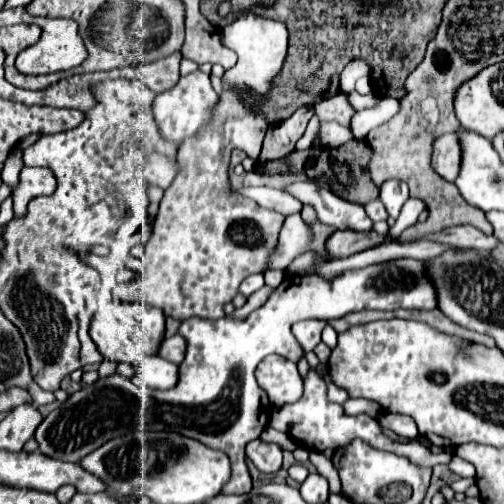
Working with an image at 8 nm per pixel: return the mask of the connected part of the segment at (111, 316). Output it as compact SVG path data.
M117 304L101 308L91 322L91 338L101 352L103 360L111 362L127 362L131 366L139 366L145 356L155 356L163 342L165 334L165 316L159 308L143 306L143 304Z

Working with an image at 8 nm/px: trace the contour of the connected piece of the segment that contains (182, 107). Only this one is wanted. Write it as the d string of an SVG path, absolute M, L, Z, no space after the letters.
M195 70L187 76L181 76L179 82L173 88L169 88L167 92L157 94L157 98L153 102L153 112L155 112L155 120L157 120L163 136L181 144L185 138L197 134L199 128L209 120L209 116L211 116L209 108L215 102L217 102L217 92L211 88L209 76L203 74L201 70Z

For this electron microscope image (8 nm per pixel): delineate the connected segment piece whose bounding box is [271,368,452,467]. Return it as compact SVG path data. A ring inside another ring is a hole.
M311 368L307 378L305 378L305 394L301 400L293 402L293 404L285 404L285 408L279 408L273 412L273 418L271 418L271 426L279 432L285 432L289 434L293 440L305 444L307 448L313 448L313 450L335 450L343 444L349 444L351 440L355 438L361 438L365 442L369 442L373 448L379 448L379 450L389 450L393 454L401 454L401 456L407 456L411 458L413 462L417 462L420 466L432 467L435 464L448 464L452 455L441 452L439 454L431 454L427 447L425 447L419 438L407 442L399 442L395 444L391 438L387 438L383 432L381 432L381 426L375 418L367 416L367 414L359 414L359 416L347 416L343 412L343 408L339 404L329 404L327 398L325 398L325 382L317 376L317 372Z

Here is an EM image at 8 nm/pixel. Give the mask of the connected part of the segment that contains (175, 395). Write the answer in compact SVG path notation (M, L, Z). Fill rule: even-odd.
M399 258L359 270L347 270L333 280L325 280L323 276L299 276L291 280L289 274L281 286L273 290L267 302L243 320L183 320L179 334L187 340L187 354L179 366L179 382L173 390L149 390L149 396L143 396L143 392L131 392L133 396L123 396L119 402L119 396L113 390L117 390L115 386L127 386L127 378L113 374L117 384L115 378L99 378L93 386L83 386L79 392L71 394L65 404L53 410L39 424L35 432L39 452L63 462L79 462L107 440L129 434L137 428L169 430L199 440L201 444L221 450L229 456L231 478L221 488L221 494L251 492L251 476L245 464L245 446L259 438L270 420L268 396L255 382L253 372L257 364L269 354L285 356L295 364L303 358L305 352L291 331L293 324L309 318L341 318L359 310L433 310L435 304L437 298L433 284L425 280L425 262L413 258Z

